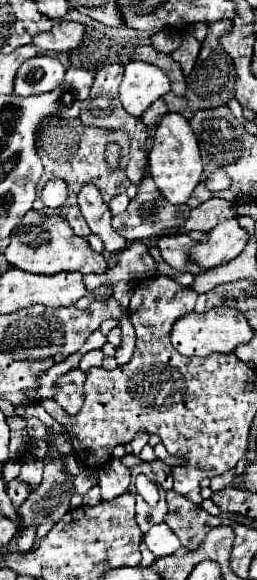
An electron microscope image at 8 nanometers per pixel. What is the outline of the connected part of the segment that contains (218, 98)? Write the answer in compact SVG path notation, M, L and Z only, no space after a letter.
M219 20L219 22L213 22L213 24L207 26L207 36L201 42L201 54L199 54L199 58L195 62L195 68L187 76L187 92L185 92L185 96L179 98L173 92L169 92L163 98L165 104L167 104L167 108L169 108L169 112L179 112L187 120L191 120L195 112L205 110L205 108L223 106L235 94L235 70L233 70L233 62L227 56L227 52L223 50L223 46L219 44L219 36L223 36L229 30L231 30L231 22L229 20Z

